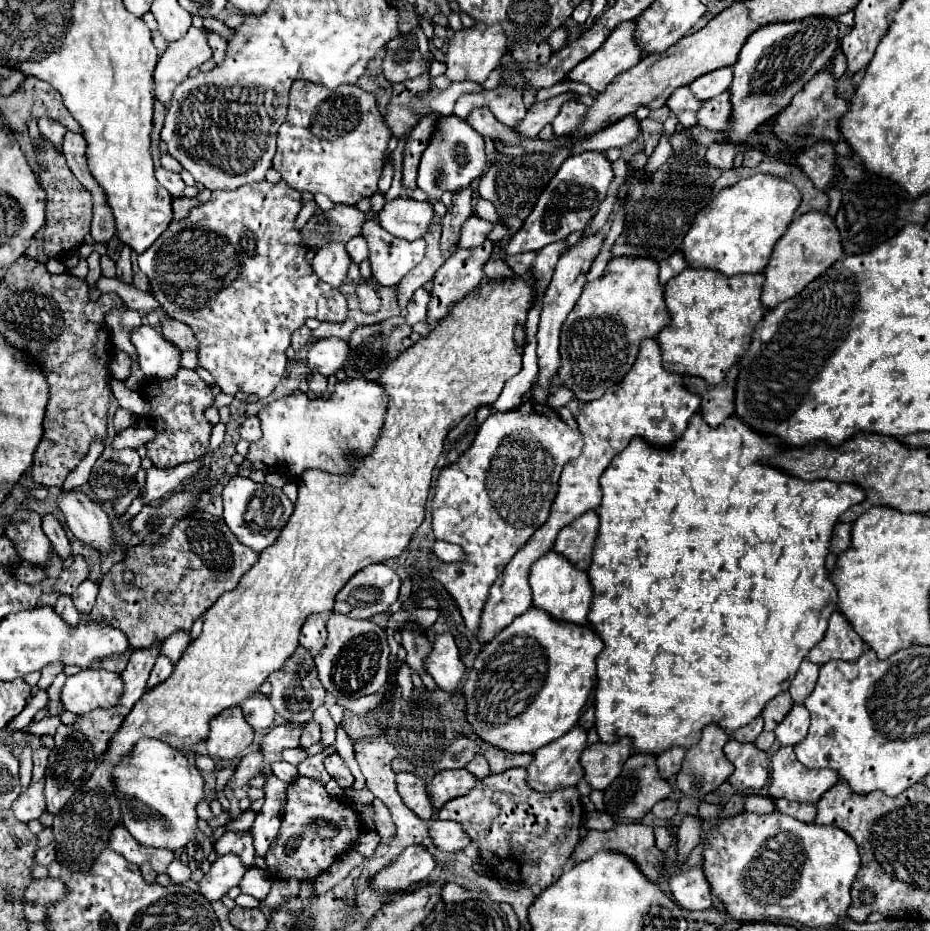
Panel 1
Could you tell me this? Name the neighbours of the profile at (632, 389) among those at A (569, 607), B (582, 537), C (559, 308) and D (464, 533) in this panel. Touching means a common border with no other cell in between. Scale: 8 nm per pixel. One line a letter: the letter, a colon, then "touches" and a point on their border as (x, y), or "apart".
A: touches (532, 567)
B: touches (569, 524)
C: apart
D: touches (550, 507)

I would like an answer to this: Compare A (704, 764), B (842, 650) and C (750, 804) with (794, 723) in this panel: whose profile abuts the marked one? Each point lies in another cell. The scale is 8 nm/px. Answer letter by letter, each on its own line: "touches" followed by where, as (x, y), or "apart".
A: apart
B: apart
C: apart

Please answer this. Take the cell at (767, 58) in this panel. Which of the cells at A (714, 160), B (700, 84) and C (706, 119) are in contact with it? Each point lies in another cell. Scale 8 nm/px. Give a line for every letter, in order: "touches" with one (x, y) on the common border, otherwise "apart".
A: touches (730, 144)
B: touches (732, 78)
C: touches (730, 111)

